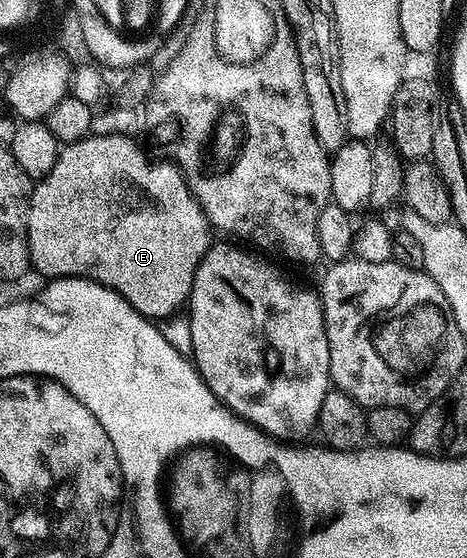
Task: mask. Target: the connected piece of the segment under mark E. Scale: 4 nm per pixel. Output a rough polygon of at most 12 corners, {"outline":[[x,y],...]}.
{"outline":[[136,139],[66,143],[34,183],[31,266],[191,297],[212,227]]}

